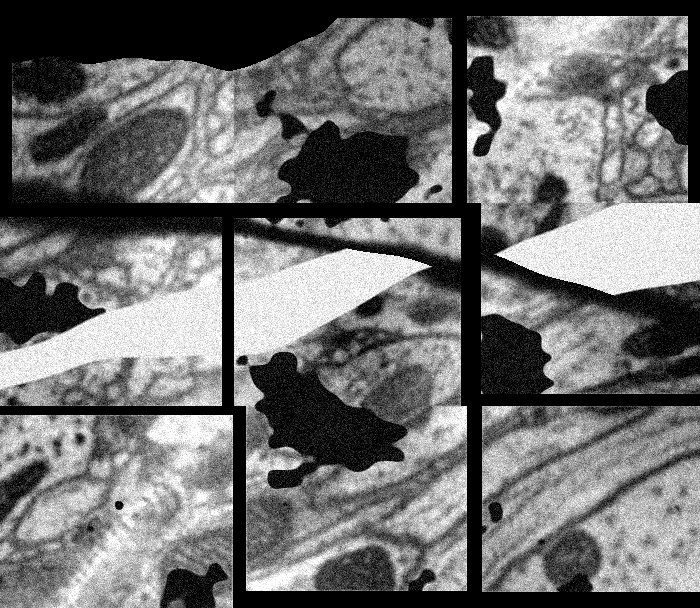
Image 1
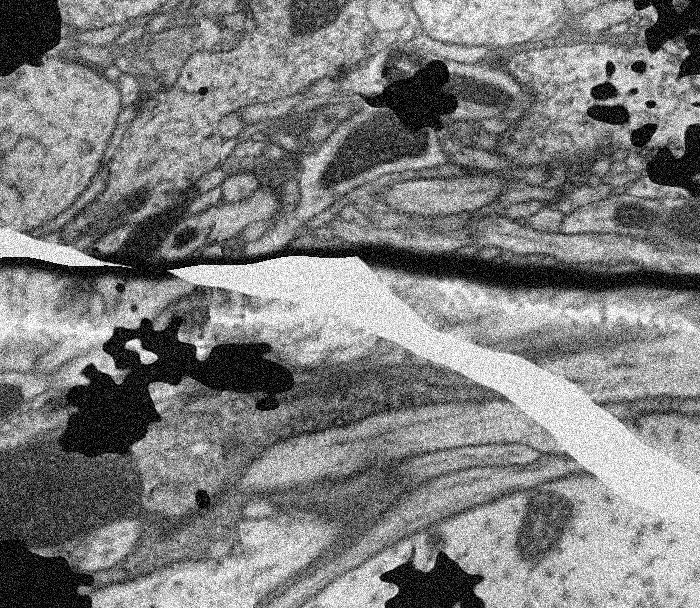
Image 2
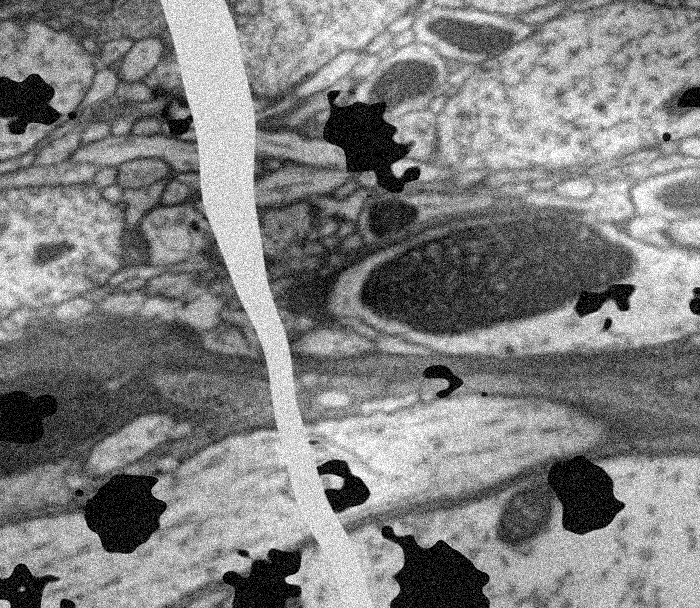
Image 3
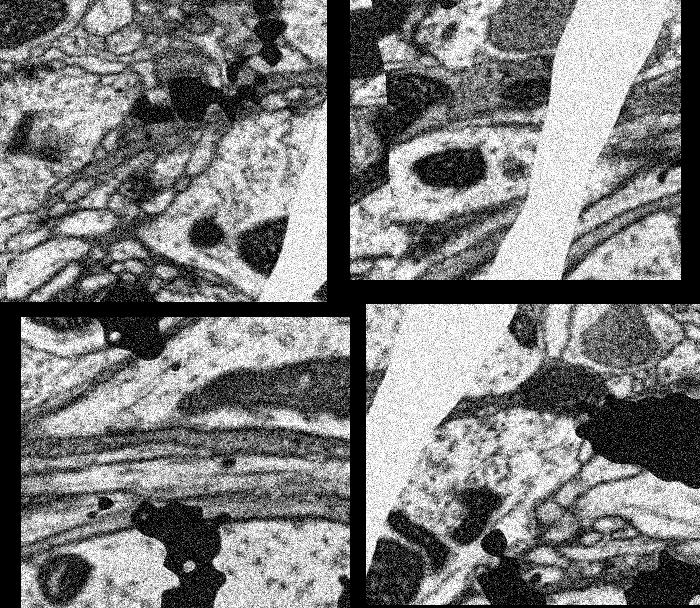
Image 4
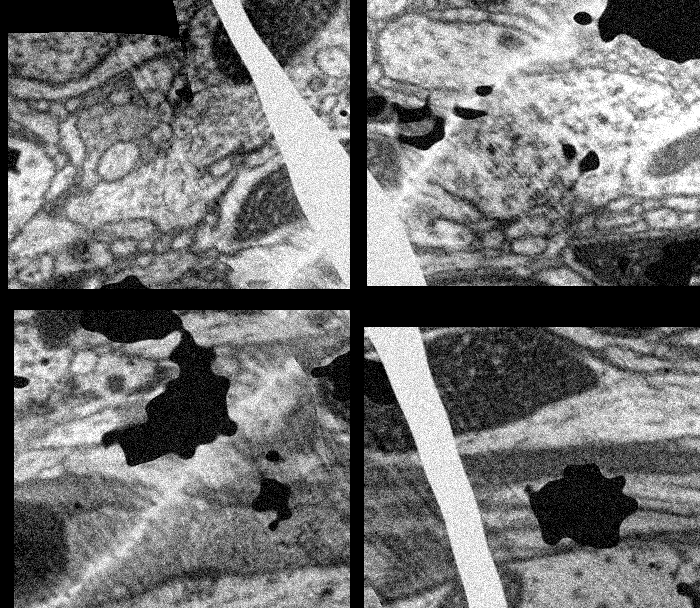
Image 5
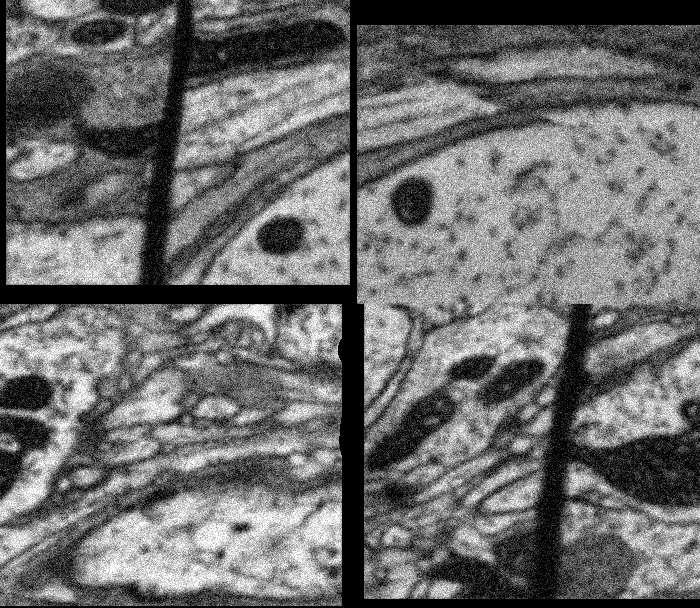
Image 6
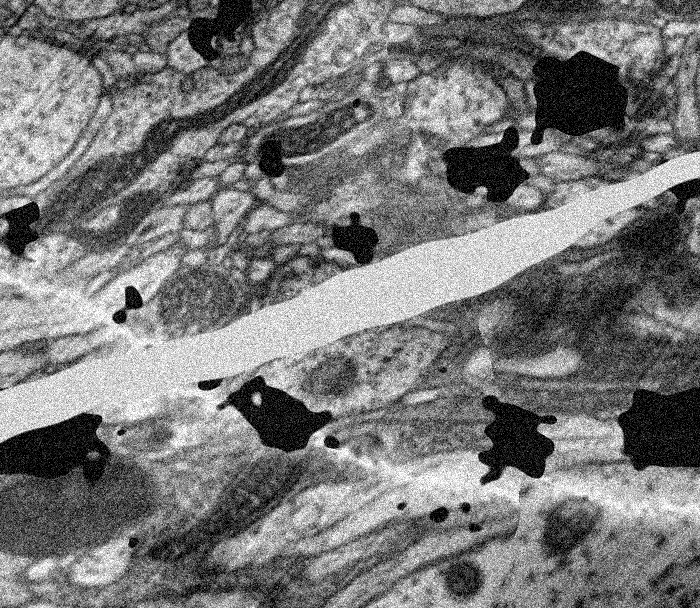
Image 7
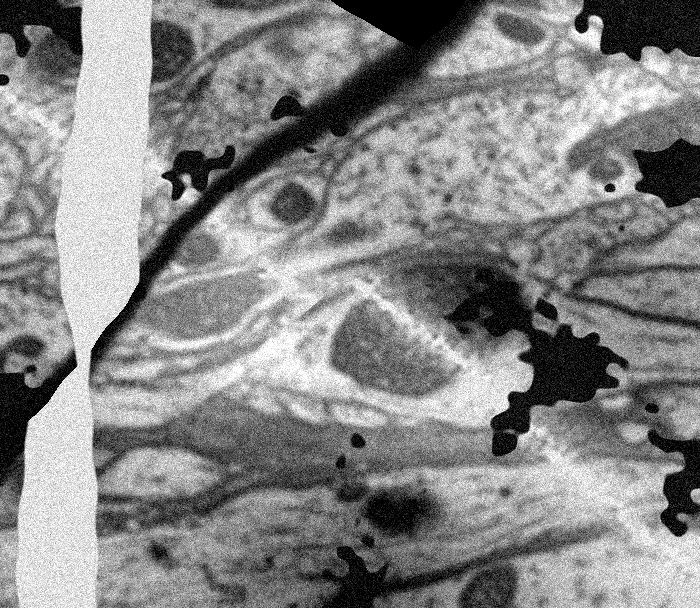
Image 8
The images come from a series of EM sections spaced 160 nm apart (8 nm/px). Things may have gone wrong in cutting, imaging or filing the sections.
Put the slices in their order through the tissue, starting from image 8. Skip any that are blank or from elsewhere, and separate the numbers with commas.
8, 3, 5, 2, 7, 6, 4, 1

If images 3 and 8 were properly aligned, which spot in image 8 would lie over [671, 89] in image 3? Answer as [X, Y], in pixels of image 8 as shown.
[611, 143]

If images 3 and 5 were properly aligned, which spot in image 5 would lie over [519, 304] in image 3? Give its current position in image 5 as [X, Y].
[469, 409]

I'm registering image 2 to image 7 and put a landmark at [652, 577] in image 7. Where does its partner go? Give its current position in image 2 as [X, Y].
[635, 565]

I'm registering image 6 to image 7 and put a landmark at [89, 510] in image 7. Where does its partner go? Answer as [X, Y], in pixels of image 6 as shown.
[52, 105]

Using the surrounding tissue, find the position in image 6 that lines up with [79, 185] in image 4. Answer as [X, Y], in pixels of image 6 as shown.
[512, 435]

